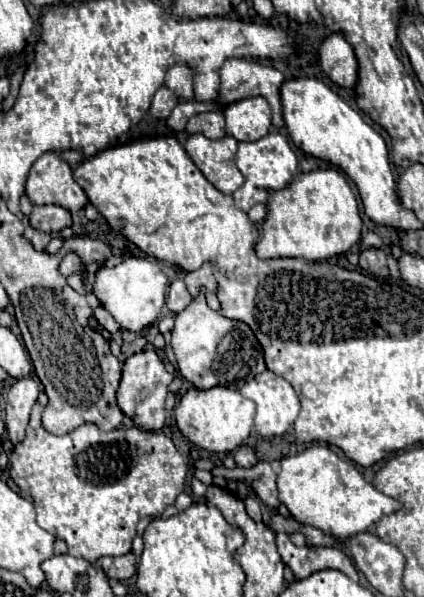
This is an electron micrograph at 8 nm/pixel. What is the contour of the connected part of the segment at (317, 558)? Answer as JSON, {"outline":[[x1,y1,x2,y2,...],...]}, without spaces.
{"outline":[[278,533,278,551,284,561,296,575,296,579,306,579,310,573,336,569,358,581,358,571,352,565,350,557,338,547,296,547,286,533]]}

